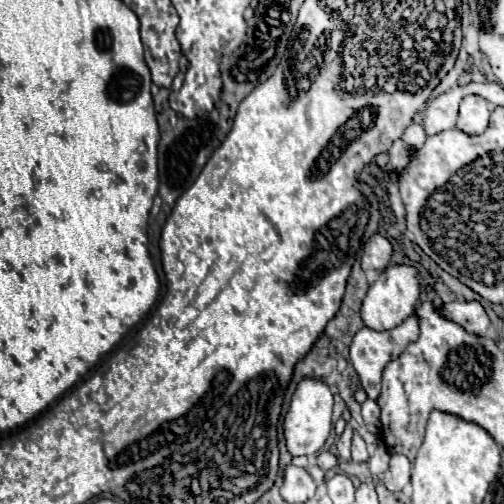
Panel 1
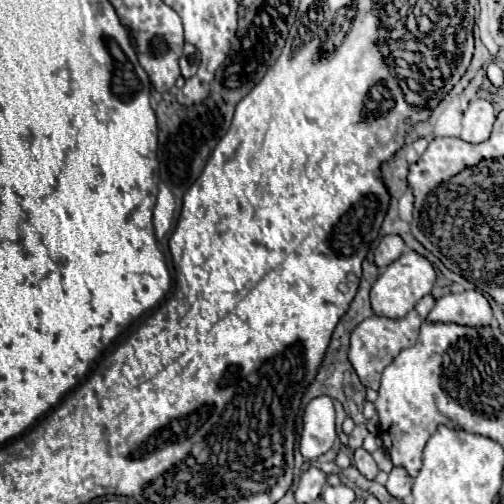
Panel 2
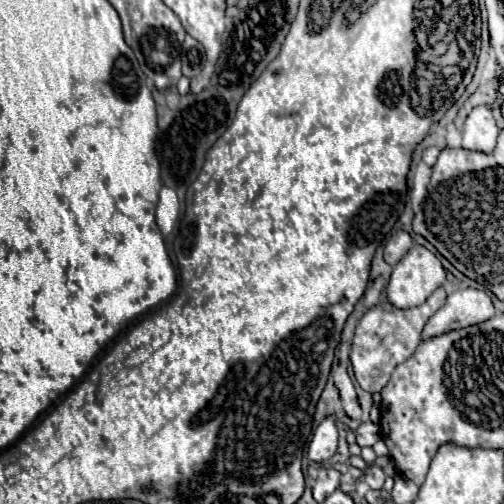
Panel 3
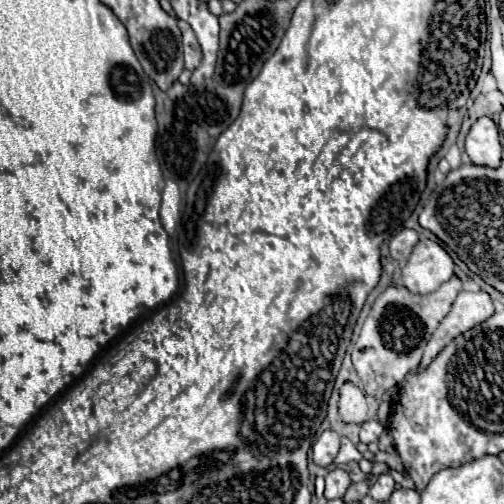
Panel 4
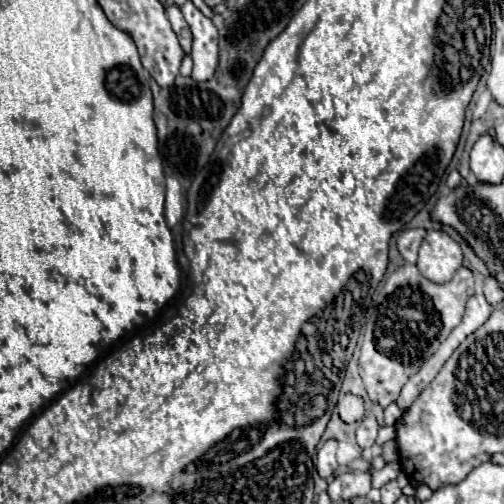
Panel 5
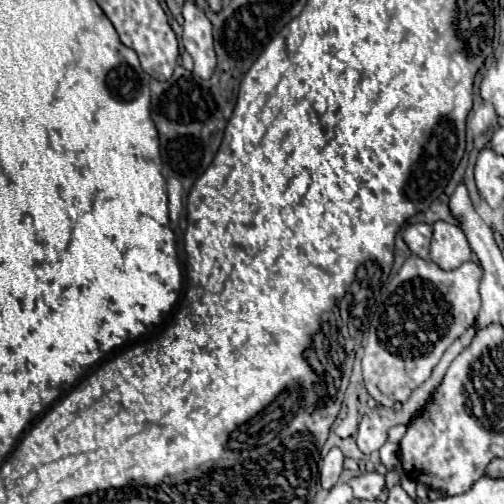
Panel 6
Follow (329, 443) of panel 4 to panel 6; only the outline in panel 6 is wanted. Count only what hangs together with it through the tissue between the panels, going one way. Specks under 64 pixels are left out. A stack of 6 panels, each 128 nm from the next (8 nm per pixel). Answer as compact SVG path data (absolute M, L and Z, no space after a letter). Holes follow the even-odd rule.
M330 450L328 456L324 458L320 478L322 478L322 488L330 490L342 474L342 452L340 450Z

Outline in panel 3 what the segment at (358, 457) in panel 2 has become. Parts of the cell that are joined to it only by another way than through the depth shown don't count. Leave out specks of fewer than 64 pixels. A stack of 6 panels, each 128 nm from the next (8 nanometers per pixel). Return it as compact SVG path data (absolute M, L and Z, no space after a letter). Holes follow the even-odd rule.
M368 466L364 472L366 472L366 482L368 482L368 486L370 486L372 490L380 490L380 488L384 486L386 474L384 474L380 468L376 468L376 466Z

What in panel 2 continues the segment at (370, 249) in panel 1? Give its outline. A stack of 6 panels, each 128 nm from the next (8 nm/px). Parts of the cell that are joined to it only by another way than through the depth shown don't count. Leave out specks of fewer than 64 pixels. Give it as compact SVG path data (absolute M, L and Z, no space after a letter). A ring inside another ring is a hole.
M388 234L388 236L382 238L378 248L374 250L374 262L378 264L378 268L386 268L388 264L392 264L394 260L400 258L404 248L406 248L406 244L404 244L402 236Z

